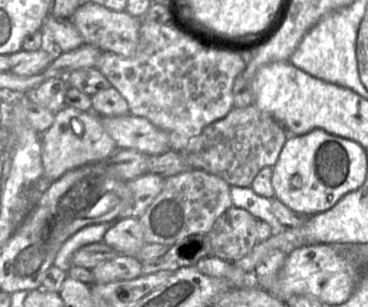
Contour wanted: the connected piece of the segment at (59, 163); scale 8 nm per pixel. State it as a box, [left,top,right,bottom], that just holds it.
[41,106,117,182]

